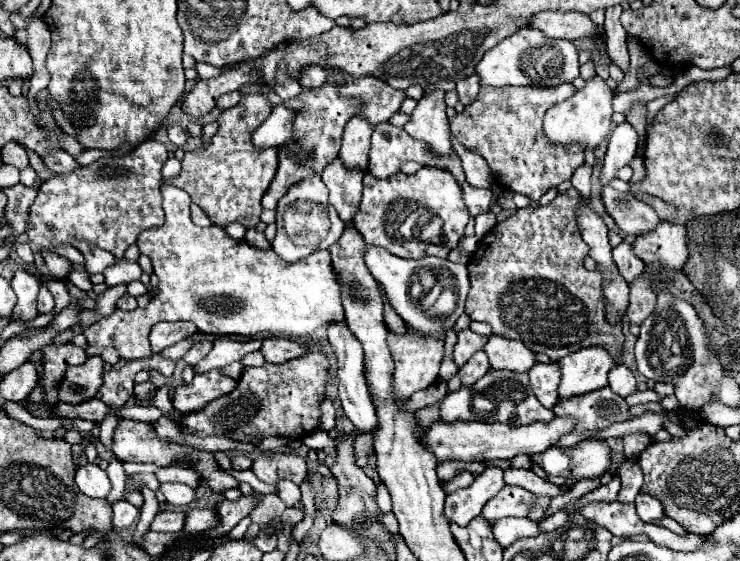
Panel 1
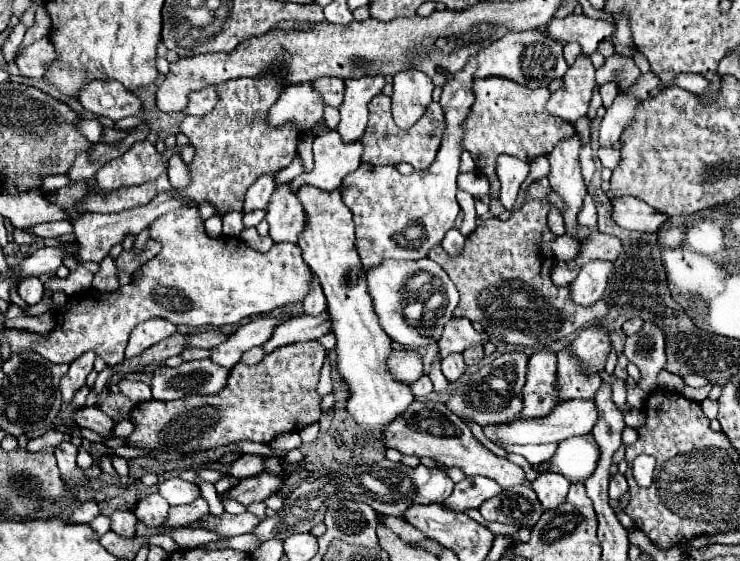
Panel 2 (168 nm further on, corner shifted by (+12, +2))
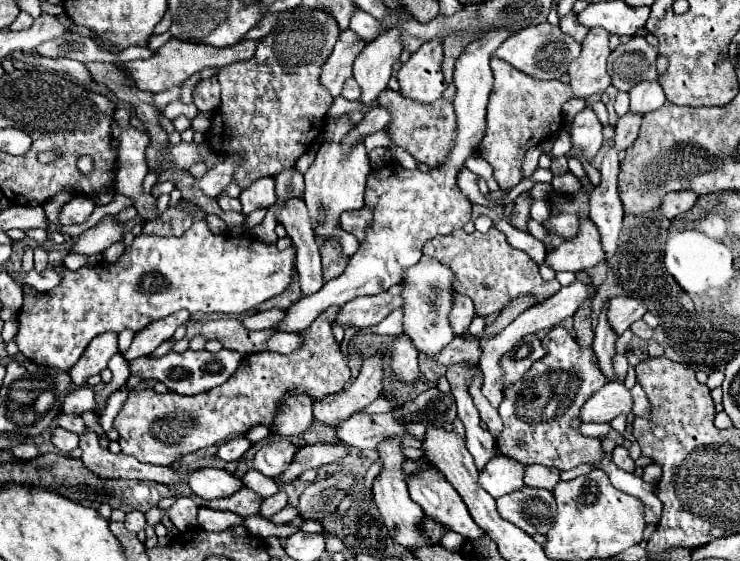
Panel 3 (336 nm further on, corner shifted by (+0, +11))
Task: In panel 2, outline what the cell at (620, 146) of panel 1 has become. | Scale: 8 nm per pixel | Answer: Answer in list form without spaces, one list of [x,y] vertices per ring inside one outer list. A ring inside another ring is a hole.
[[[620,92],[614,100],[614,104],[606,110],[602,124],[600,124],[600,146],[612,146],[614,142],[620,140],[620,134],[624,128],[632,122],[636,106],[640,104],[638,98]]]

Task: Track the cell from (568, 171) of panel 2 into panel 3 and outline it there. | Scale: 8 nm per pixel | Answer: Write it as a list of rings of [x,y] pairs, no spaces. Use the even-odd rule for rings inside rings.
[[[584,109],[568,123],[572,149],[580,151],[586,161],[592,161],[602,147],[602,123],[592,109]]]

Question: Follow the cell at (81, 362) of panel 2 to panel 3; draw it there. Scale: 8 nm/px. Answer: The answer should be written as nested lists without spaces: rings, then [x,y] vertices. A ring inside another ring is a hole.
[[[102,333],[96,337],[88,349],[82,353],[80,361],[70,369],[72,381],[76,387],[84,387],[86,379],[92,375],[98,375],[102,369],[106,369],[112,355],[118,353],[118,335],[116,333]]]

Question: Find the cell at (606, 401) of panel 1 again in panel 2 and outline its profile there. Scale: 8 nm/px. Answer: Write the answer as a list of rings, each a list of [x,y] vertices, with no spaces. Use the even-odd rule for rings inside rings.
[[[568,346],[558,352],[558,394],[564,400],[594,398],[600,386],[600,374],[584,374],[580,362],[568,354]]]

